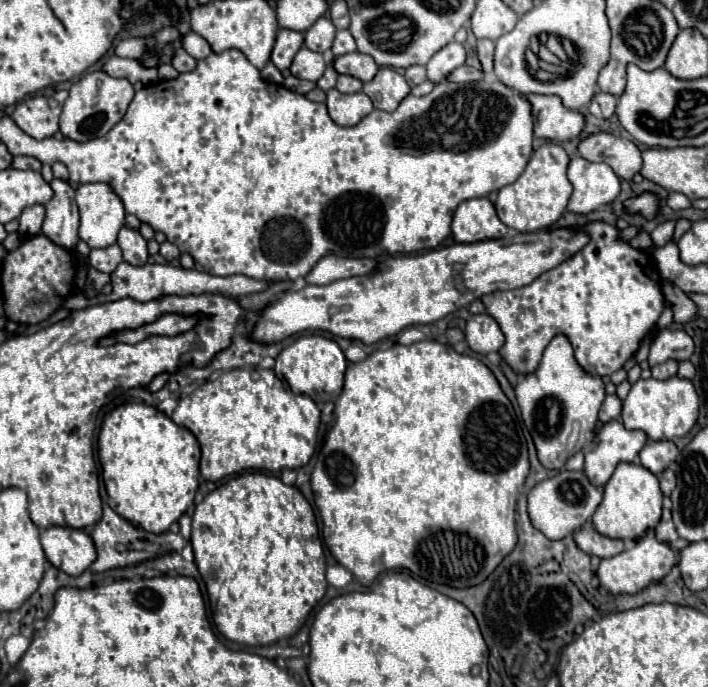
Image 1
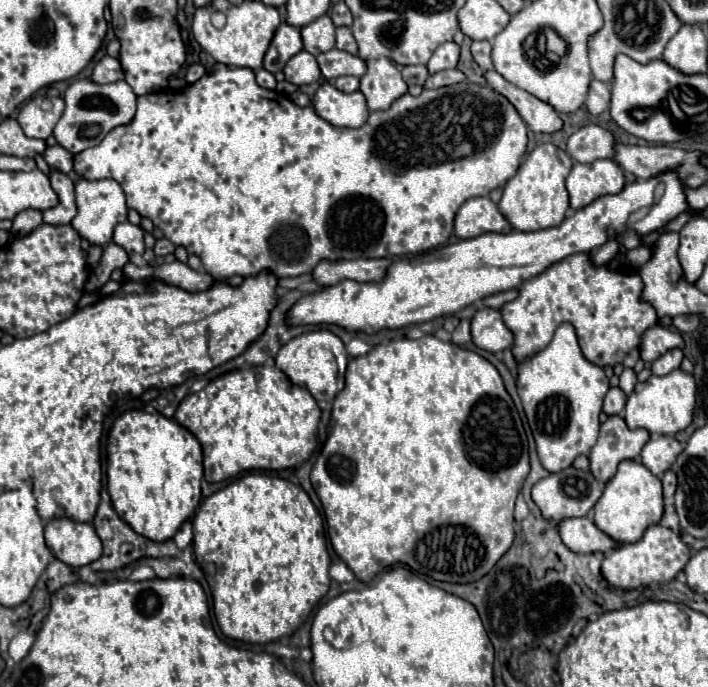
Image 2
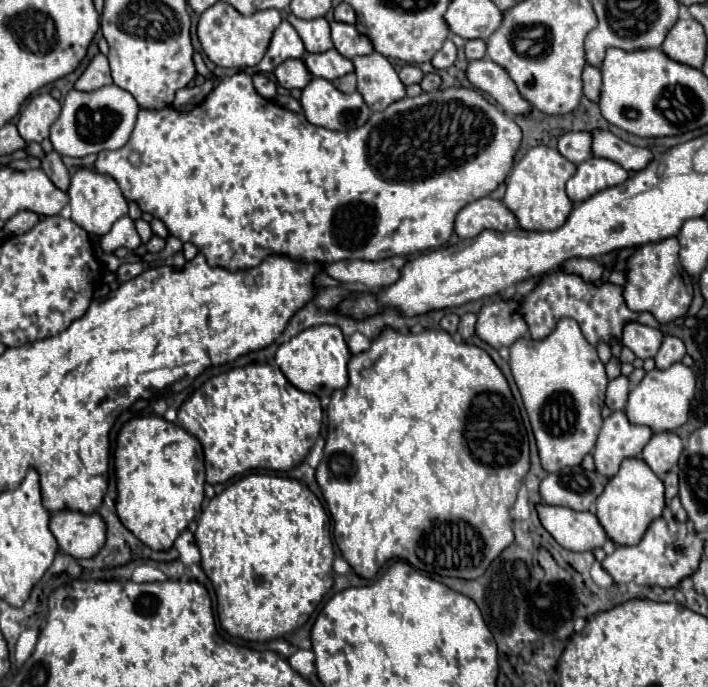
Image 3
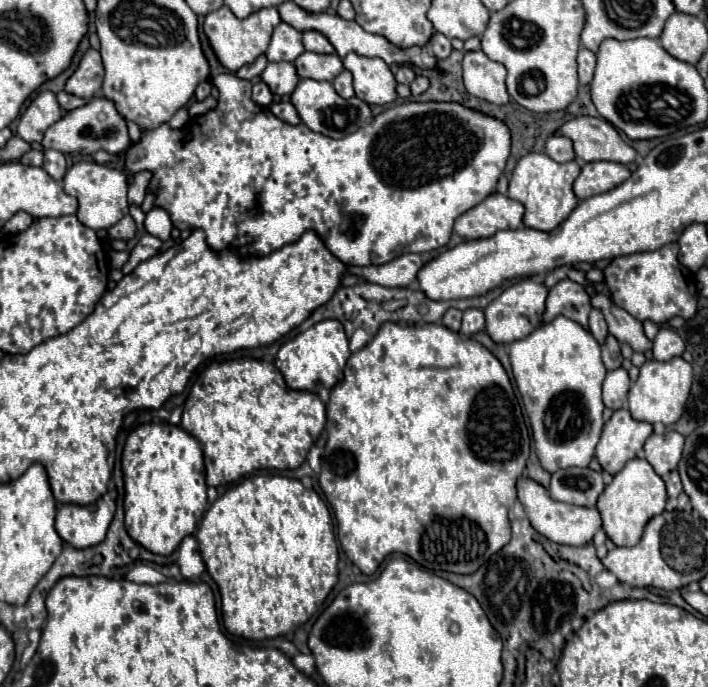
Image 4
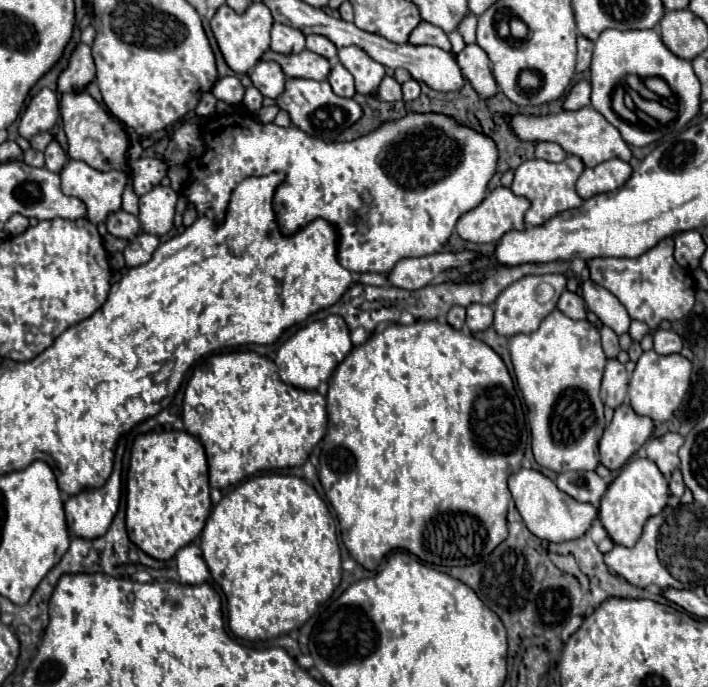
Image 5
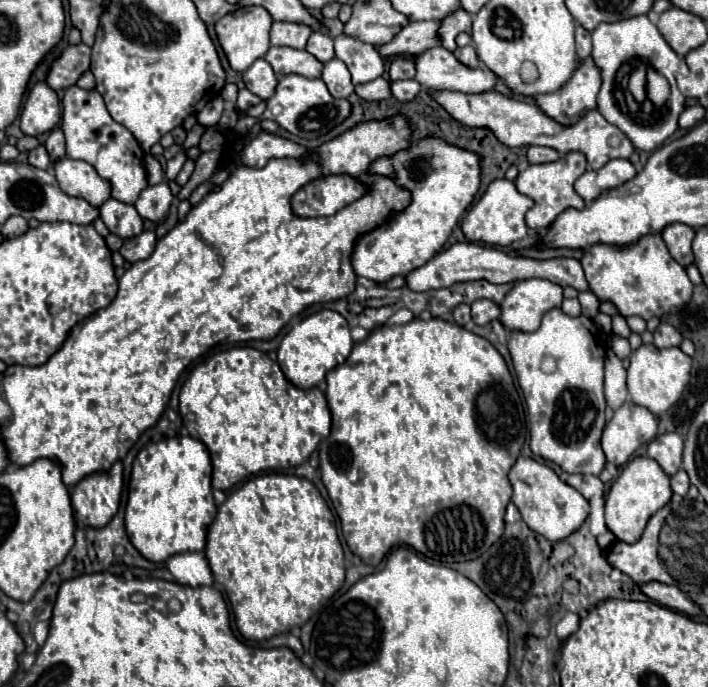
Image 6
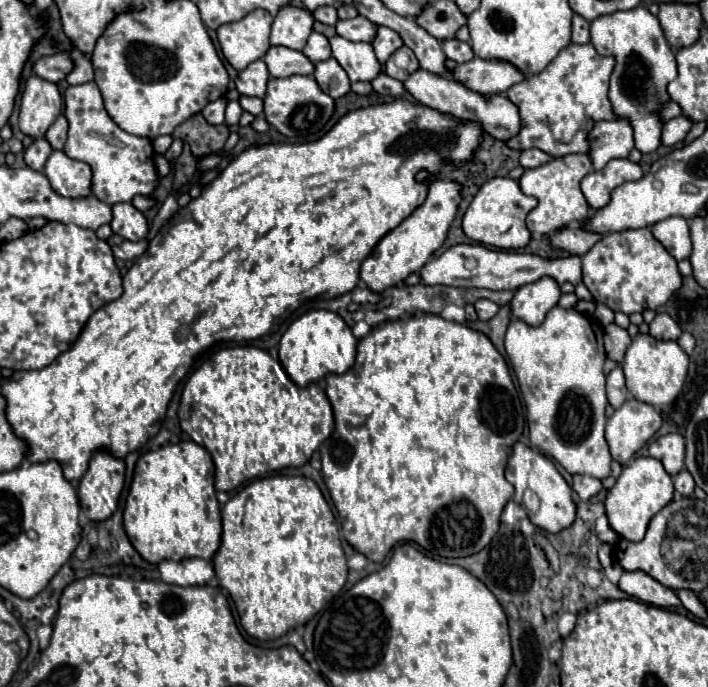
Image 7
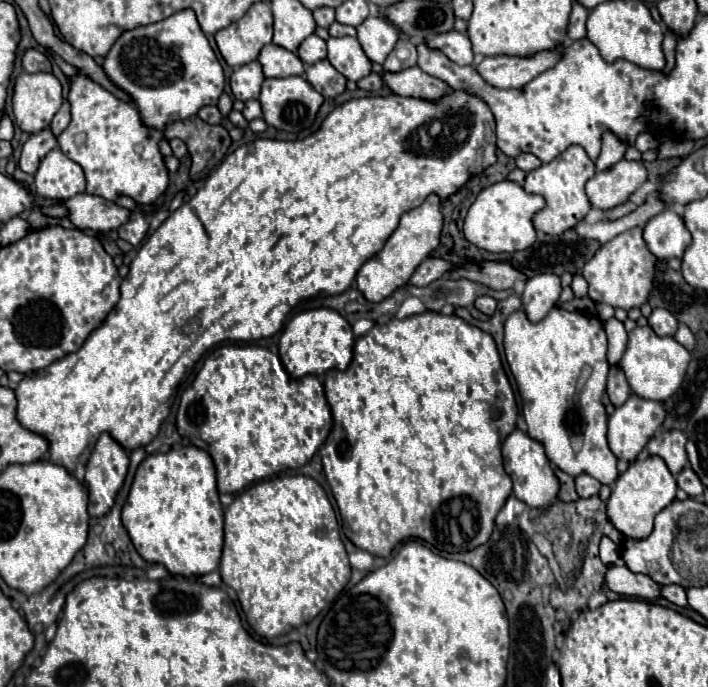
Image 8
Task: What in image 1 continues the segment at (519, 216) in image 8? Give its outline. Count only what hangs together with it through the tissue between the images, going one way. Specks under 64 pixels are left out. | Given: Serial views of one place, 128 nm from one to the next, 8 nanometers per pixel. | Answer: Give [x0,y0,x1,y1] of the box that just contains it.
[452,198,508,242]

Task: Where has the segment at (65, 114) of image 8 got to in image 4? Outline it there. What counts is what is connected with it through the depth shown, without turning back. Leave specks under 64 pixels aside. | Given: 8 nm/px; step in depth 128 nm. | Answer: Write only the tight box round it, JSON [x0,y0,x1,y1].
[42,150,66,180]

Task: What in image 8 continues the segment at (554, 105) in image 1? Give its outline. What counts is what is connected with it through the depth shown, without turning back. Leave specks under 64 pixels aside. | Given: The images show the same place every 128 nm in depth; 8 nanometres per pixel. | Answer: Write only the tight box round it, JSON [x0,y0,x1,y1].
[426,30,474,66]

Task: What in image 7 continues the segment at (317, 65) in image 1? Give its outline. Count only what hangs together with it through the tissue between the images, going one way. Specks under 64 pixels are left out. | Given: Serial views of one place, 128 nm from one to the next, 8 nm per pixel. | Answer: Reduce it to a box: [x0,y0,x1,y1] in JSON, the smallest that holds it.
[234,60,270,98]

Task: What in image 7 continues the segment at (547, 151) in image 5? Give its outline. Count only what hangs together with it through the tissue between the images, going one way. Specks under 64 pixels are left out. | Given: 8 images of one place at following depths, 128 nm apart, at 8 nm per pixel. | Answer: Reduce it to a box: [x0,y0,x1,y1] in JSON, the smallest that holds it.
[520,148,550,168]

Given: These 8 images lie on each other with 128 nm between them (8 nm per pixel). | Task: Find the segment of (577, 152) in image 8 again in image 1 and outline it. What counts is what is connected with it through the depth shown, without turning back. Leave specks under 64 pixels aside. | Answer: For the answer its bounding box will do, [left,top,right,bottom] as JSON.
[496,142,572,232]

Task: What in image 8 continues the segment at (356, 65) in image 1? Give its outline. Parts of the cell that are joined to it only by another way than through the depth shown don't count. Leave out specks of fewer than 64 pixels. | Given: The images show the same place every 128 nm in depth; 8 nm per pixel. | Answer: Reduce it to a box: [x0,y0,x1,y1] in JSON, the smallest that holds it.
[258,44,304,78]

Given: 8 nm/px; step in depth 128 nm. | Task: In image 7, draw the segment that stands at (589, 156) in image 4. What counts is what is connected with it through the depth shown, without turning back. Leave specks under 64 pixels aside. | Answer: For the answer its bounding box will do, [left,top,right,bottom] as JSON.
[404,70,634,170]

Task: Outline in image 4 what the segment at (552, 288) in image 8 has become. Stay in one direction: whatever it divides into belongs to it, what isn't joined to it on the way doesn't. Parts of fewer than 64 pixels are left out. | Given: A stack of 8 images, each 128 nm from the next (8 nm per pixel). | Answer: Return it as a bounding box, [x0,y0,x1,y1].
[484,278,550,344]

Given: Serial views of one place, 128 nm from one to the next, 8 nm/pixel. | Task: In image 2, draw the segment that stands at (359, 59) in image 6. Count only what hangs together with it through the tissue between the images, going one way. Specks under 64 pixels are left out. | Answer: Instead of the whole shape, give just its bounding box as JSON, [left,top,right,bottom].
[360,58,408,110]

